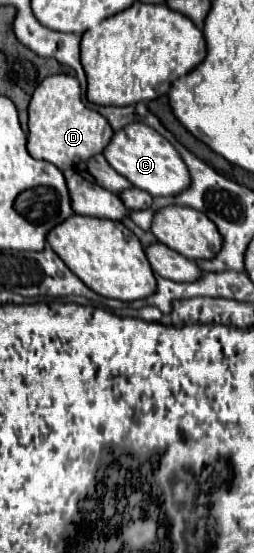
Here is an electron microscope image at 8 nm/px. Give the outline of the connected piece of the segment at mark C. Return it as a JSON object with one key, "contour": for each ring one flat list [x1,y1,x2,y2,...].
{"contour":[[133,122,117,130,109,146,103,150,103,156,115,172,151,196,175,196,189,186,189,170,185,168,185,162,177,150,151,126,145,126,141,122]]}

